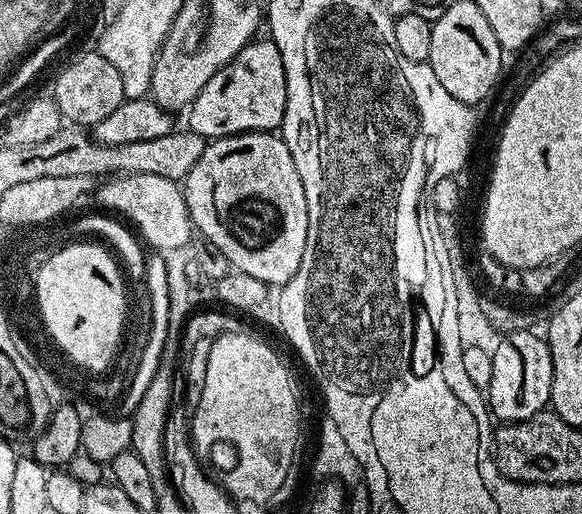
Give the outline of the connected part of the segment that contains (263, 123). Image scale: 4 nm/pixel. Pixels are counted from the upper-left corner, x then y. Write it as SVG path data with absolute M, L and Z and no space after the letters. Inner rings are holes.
M252 40L232 61L225 63L225 67L221 67L221 71L217 71L217 75L205 83L205 87L201 87L186 114L186 124L191 132L214 139L234 133L275 131L282 126L285 107L289 104L289 79L285 75L281 51L274 41L259 40Z

